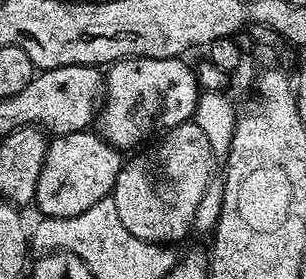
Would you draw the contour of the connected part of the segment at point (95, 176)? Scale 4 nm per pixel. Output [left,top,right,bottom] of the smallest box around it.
[34,129,125,218]

